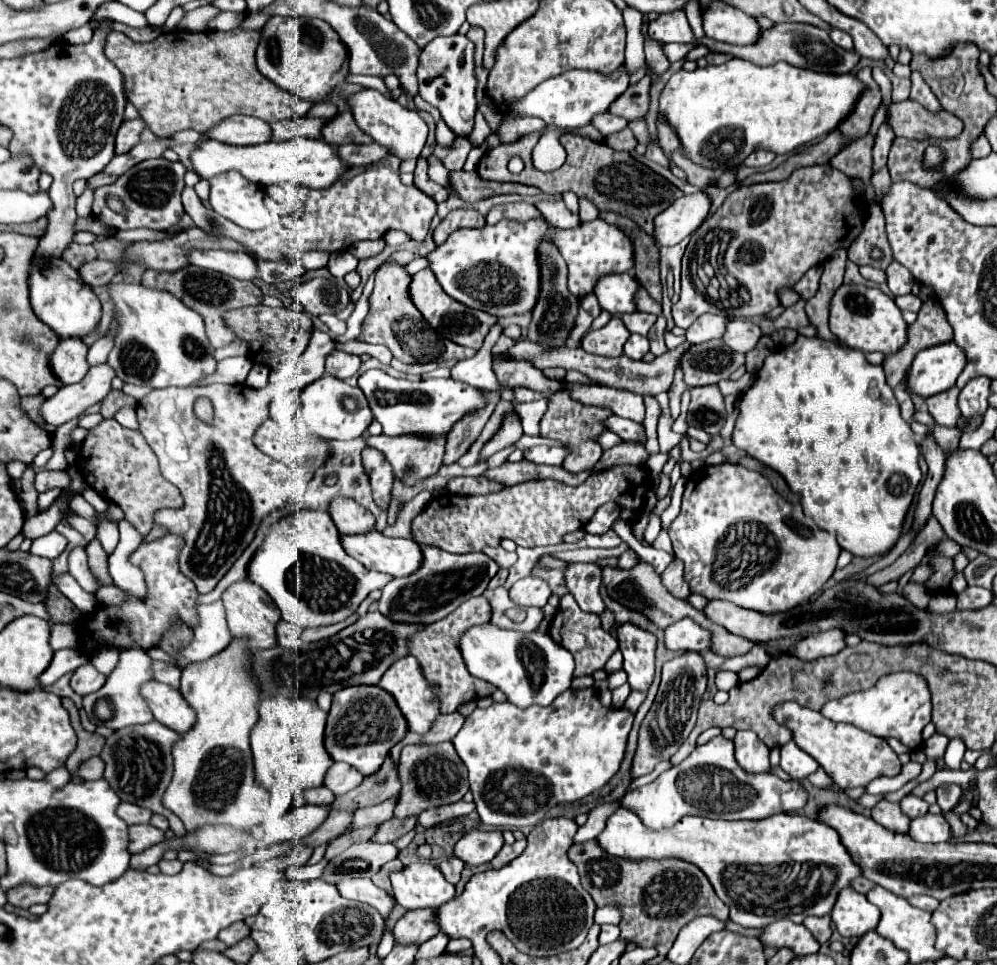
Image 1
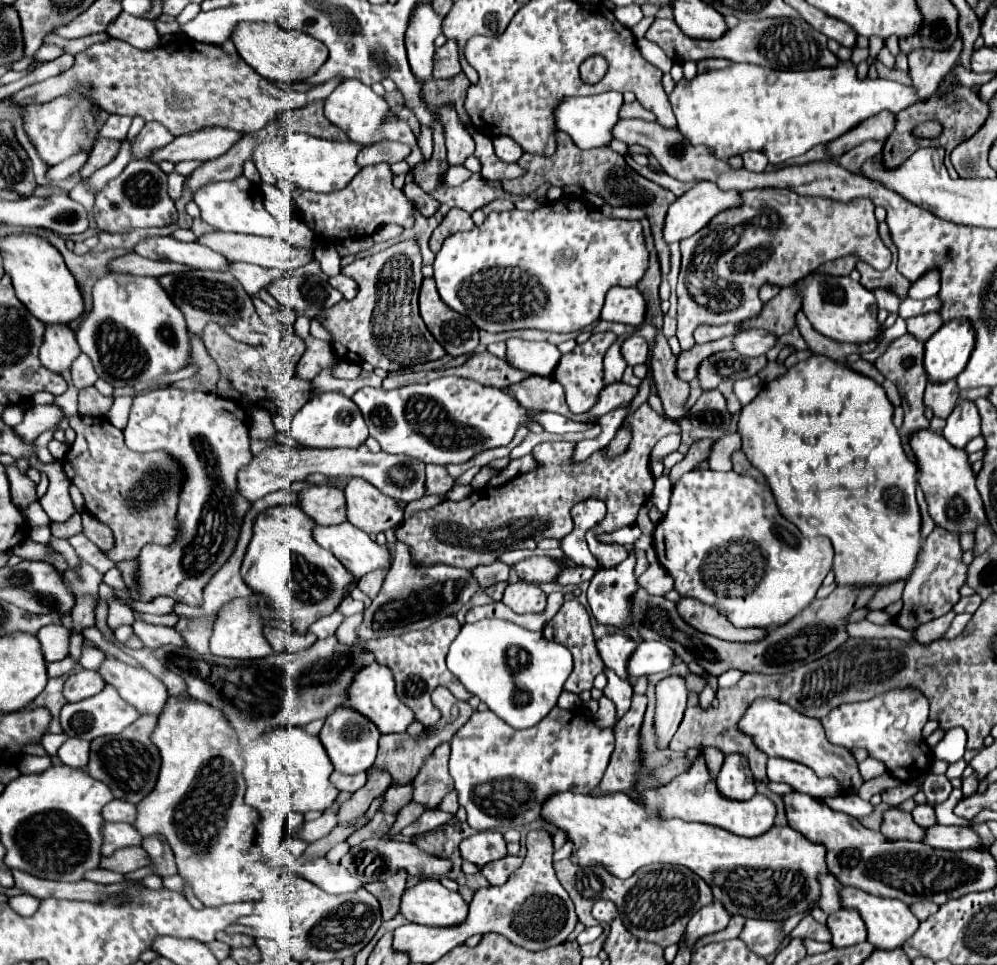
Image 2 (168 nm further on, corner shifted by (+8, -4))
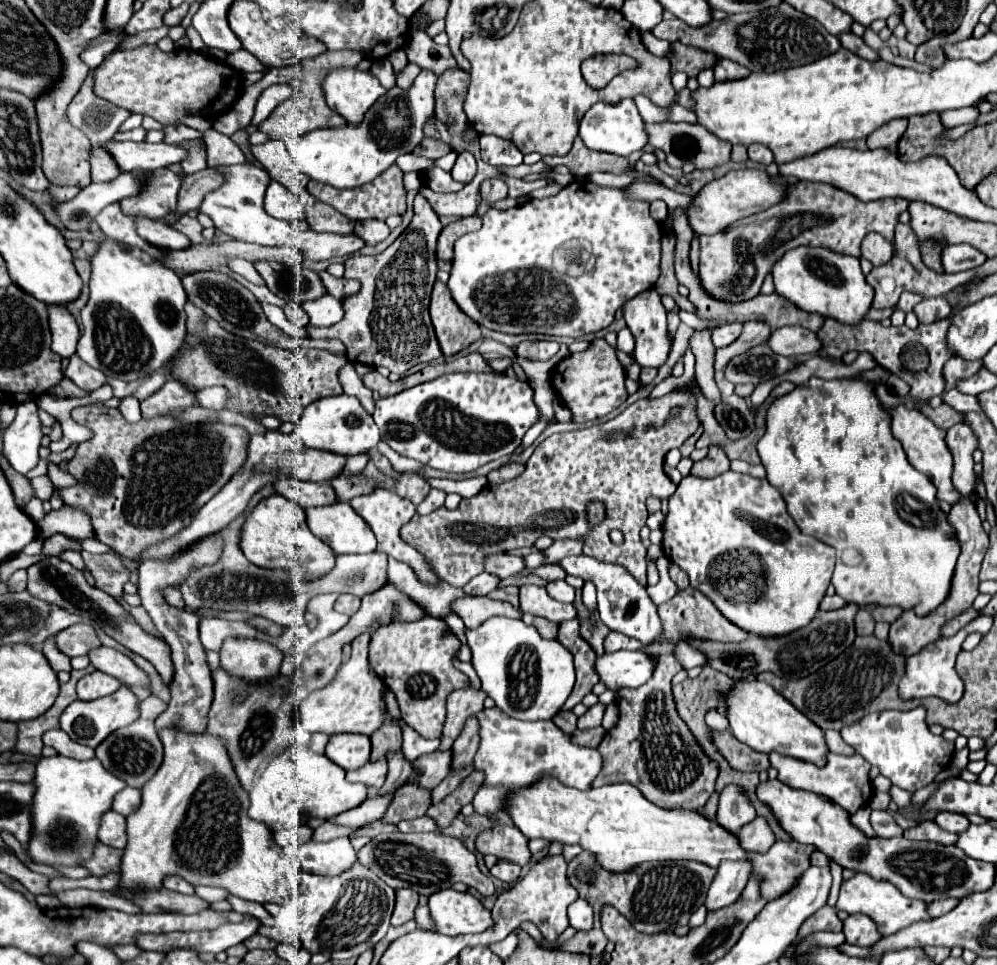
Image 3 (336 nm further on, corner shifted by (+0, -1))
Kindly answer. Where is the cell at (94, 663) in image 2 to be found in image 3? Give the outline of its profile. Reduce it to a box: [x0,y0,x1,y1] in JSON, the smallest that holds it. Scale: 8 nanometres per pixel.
[57,624,101,656]

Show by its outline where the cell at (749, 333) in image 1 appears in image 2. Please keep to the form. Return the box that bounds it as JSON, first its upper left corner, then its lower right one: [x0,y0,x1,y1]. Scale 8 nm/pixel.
[735,329,777,357]

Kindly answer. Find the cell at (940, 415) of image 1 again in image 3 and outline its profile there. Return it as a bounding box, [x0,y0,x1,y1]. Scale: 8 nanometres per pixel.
[943,356,981,388]

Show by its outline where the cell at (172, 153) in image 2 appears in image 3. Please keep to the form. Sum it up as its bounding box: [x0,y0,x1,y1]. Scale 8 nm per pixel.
[103,142,187,170]

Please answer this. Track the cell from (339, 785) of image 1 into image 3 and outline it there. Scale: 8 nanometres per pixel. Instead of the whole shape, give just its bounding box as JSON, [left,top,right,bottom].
[347,760,387,788]

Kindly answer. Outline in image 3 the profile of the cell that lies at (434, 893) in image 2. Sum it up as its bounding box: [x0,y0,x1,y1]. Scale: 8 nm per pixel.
[427,888,493,934]

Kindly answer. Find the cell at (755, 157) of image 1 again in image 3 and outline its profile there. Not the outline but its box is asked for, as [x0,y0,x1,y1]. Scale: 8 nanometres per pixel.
[749,144,773,166]

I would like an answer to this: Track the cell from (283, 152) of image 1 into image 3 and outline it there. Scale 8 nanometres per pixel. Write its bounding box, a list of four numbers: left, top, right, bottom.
[293,70,437,188]

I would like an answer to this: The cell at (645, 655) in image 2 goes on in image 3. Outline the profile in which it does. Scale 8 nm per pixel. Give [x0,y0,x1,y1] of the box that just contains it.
[595,650,653,690]

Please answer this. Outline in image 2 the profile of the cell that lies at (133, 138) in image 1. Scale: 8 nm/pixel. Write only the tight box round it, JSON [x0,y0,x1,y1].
[81,139,121,179]

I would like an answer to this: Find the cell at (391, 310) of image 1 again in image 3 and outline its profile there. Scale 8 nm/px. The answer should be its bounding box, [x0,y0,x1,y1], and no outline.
[307,192,441,376]

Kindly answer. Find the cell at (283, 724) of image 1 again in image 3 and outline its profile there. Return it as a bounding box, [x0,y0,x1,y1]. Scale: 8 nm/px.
[249,744,367,830]

